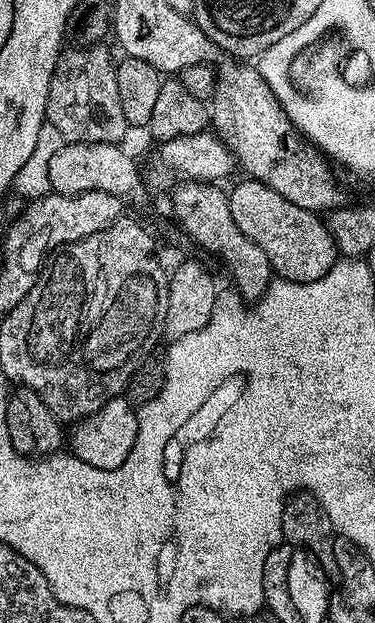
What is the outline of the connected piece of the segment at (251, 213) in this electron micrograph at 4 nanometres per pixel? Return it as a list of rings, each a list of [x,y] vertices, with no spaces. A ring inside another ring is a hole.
[[[243,178],[235,189],[230,189],[227,201],[229,210],[233,210],[233,222],[237,222],[241,234],[265,250],[276,277],[302,284],[313,282],[340,259],[341,253],[335,247],[335,239],[331,237],[324,217],[289,202],[289,198],[281,198],[281,194],[268,184]]]

